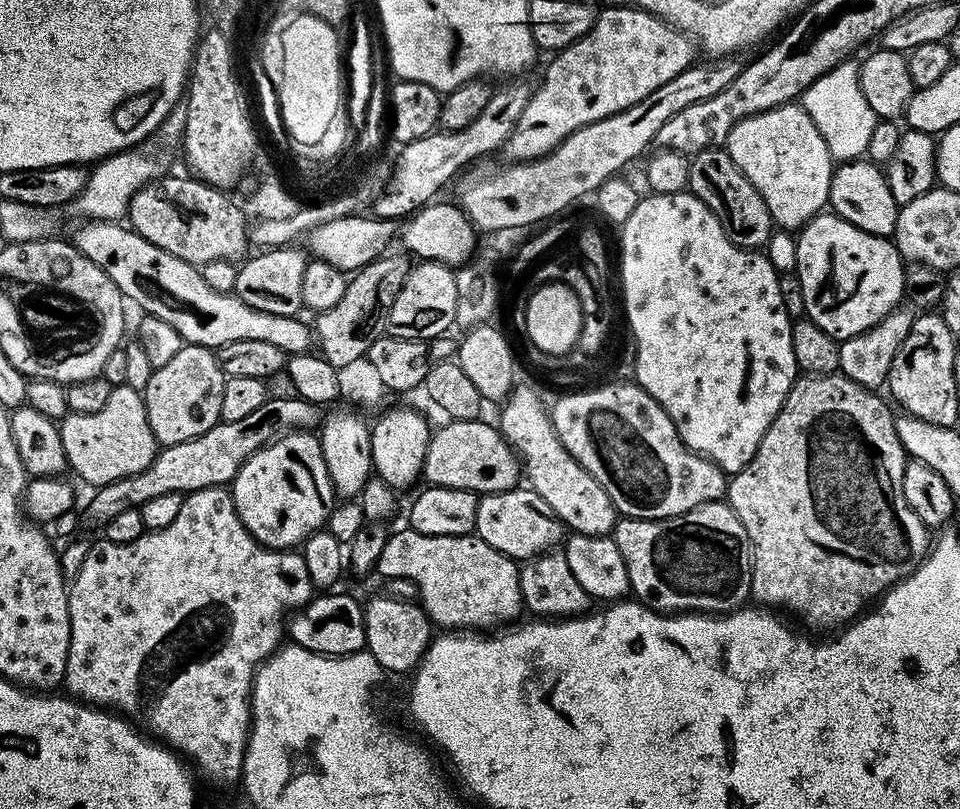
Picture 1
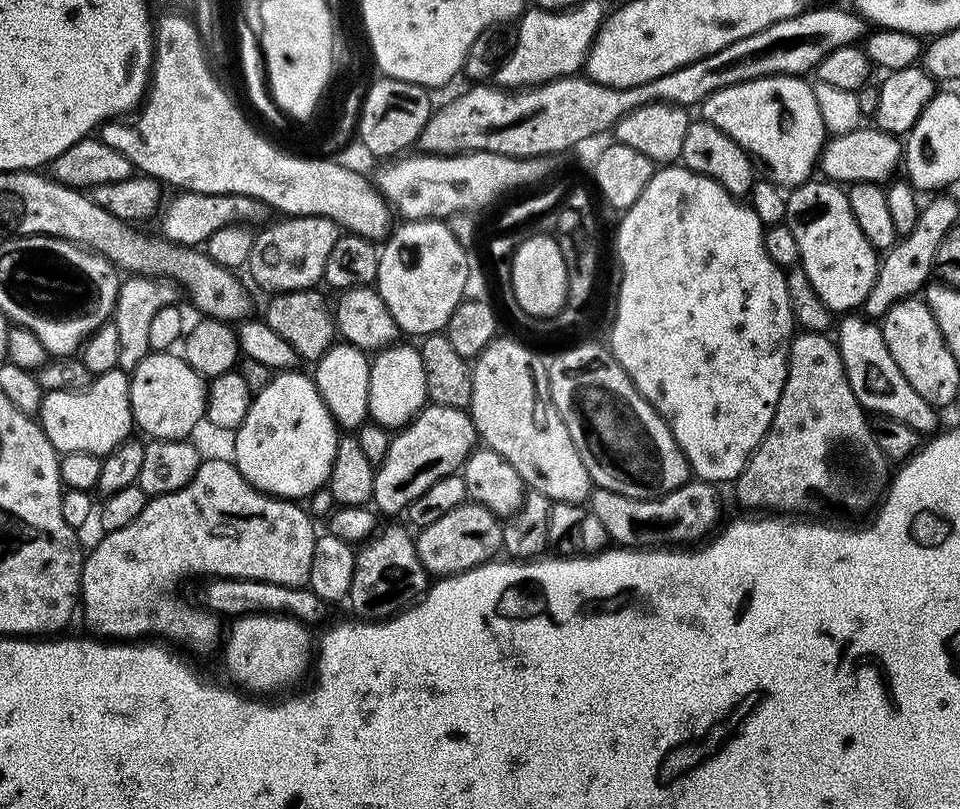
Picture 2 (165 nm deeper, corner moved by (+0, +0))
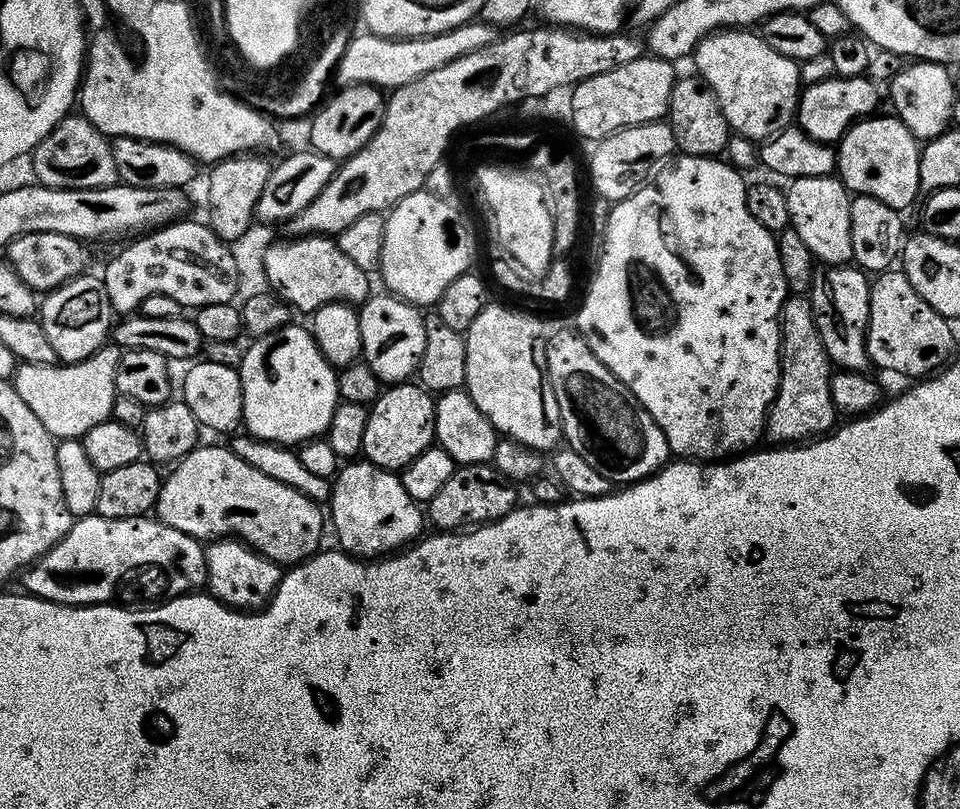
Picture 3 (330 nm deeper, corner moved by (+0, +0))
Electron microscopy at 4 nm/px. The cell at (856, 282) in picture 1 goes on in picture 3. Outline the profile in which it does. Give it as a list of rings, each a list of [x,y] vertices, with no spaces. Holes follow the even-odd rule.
[[[835,175],[792,180],[785,191],[789,207],[790,227],[821,265],[848,264],[852,260],[850,246],[850,193],[844,181]]]

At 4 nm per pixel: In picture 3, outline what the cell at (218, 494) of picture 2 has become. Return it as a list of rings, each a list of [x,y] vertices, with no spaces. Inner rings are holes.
[[[208,442],[195,447],[175,461],[172,473],[163,477],[160,493],[154,509],[155,519],[166,526],[174,526],[174,530],[182,530],[182,534],[190,534],[201,542],[211,542],[217,538],[236,538],[243,540],[250,548],[255,548],[274,563],[291,566],[316,555],[321,547],[320,535],[326,532],[326,516],[320,513],[321,505],[317,501],[306,498],[294,486],[286,486],[282,482],[274,482],[274,478],[266,478],[262,470],[254,470],[250,462],[242,462],[231,447],[215,448],[215,443]]]

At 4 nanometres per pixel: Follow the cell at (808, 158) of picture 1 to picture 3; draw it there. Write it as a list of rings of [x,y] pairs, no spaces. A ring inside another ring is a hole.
[[[721,30],[696,45],[695,71],[722,106],[729,129],[753,142],[763,142],[797,119],[802,91],[801,65],[778,54],[752,30]]]

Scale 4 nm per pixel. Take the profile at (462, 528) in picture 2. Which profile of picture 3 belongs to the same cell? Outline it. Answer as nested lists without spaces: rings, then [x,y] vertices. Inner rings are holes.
[[[491,463],[459,465],[438,494],[428,501],[426,514],[429,523],[439,531],[459,531],[501,520],[517,505],[515,488]]]

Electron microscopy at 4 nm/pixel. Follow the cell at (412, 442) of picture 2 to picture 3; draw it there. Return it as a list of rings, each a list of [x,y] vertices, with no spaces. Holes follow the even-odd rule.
[[[401,382],[385,387],[380,396],[368,408],[366,426],[362,435],[360,451],[363,459],[388,472],[399,473],[408,467],[418,454],[433,447],[434,410],[436,401],[433,393],[416,382]]]

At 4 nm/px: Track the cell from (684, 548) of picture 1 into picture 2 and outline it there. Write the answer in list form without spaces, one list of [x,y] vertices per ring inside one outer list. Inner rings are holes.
[[[695,478],[678,486],[678,490],[670,494],[649,500],[630,498],[626,494],[614,494],[614,490],[593,487],[586,504],[594,517],[602,522],[609,541],[620,546],[656,546],[659,545],[656,544],[659,540],[700,542],[717,527],[716,519],[720,516],[720,496],[716,492],[719,491],[713,485]]]

